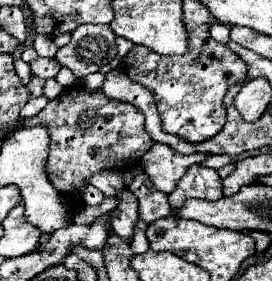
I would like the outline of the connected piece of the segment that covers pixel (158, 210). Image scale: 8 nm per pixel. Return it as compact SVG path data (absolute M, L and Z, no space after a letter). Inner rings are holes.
M134 171L134 179L128 189L136 196L136 199L140 201L140 219L144 223L152 223L156 219L162 219L162 217L168 217L170 215L170 205L168 205L168 195L150 189L146 183L146 175L144 171Z

